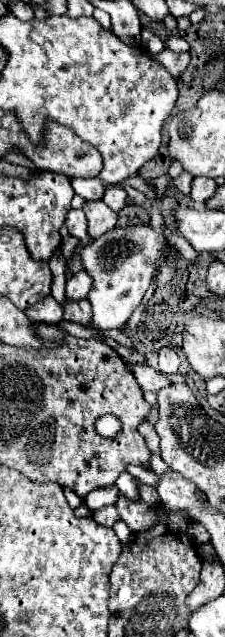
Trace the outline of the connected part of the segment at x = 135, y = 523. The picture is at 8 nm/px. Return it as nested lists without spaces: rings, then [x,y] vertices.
[[[120,495],[118,503],[116,503],[116,509],[120,511],[122,515],[122,521],[130,527],[130,531],[138,533],[138,531],[146,531],[150,525],[156,525],[156,511],[154,507],[138,501],[138,503],[132,503],[128,501],[124,495]]]

